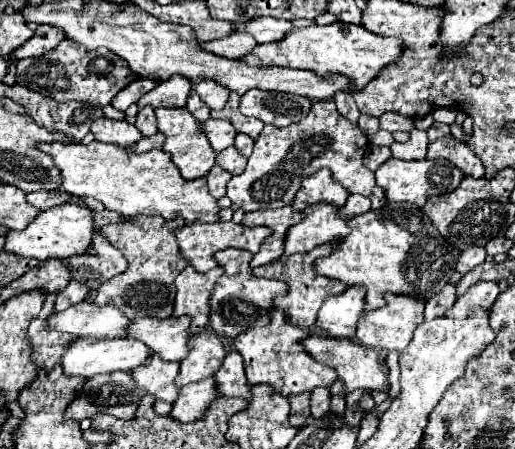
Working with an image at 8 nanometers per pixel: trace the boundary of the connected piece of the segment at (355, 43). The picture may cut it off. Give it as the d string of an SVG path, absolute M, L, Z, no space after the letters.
M332 22L326 26L310 24L306 28L292 28L292 34L284 42L258 44L252 54L246 54L242 60L248 66L286 66L286 68L304 68L314 70L316 74L338 72L356 80L354 88L364 88L380 68L390 62L396 62L402 54L402 40L376 36L370 30L358 24Z

